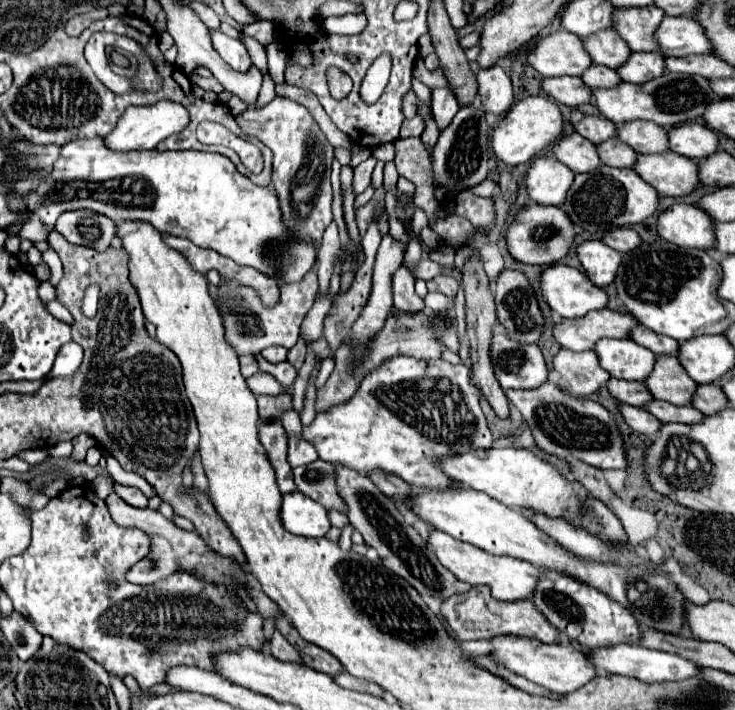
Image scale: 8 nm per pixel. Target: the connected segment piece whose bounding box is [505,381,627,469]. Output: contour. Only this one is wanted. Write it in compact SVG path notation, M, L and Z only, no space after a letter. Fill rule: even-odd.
M545 381L535 389L507 389L505 395L509 397L511 405L521 411L527 427L533 433L535 445L541 451L547 451L547 455L557 455L563 459L573 457L597 469L627 467L619 429L615 425L615 419L603 405L591 399L565 395L553 381Z

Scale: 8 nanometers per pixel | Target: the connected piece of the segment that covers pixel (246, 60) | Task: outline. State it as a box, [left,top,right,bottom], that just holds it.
[211,31,253,73]

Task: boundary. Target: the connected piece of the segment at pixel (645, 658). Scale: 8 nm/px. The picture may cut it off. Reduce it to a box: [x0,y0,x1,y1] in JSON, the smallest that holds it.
[589,645,701,683]

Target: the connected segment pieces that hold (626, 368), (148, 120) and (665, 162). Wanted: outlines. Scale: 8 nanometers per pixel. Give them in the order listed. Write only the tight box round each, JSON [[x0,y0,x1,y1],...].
[[595,339,655,381],[103,101,189,151],[633,151,699,195]]

